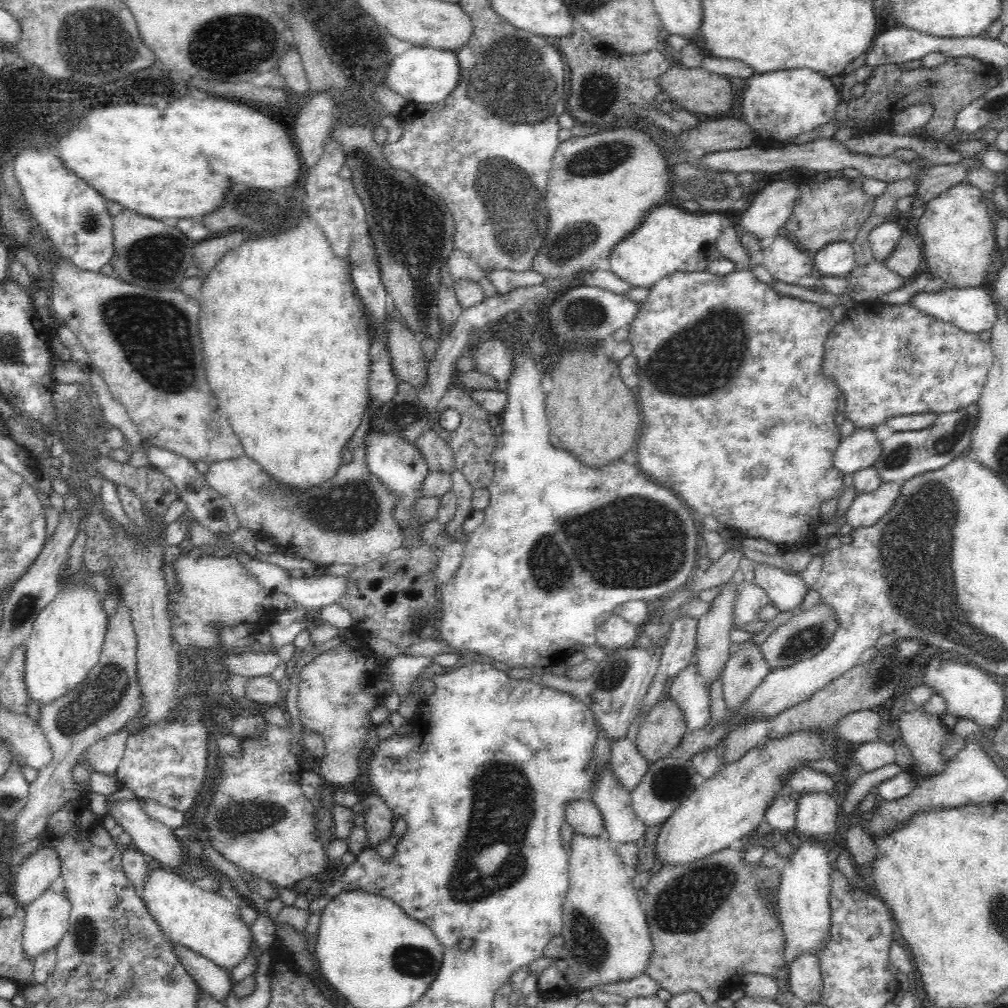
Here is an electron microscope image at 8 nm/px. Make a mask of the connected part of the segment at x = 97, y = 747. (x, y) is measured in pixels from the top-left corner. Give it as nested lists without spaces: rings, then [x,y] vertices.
[[[123,728],[98,740],[86,750],[81,762],[90,770],[114,775],[125,754],[128,730]]]

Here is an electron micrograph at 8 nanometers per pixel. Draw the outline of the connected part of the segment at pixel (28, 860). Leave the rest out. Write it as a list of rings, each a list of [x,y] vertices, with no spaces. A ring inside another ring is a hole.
[[[56,849],[39,850],[28,855],[15,869],[9,892],[22,908],[33,903],[60,876]]]

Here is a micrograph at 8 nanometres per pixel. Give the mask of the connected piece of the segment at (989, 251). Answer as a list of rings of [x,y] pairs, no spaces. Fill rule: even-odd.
[[[962,181],[925,203],[924,214],[916,220],[916,230],[924,245],[924,268],[937,282],[934,289],[987,285],[987,270],[993,263],[997,245],[995,222],[988,216],[989,202],[985,195]]]

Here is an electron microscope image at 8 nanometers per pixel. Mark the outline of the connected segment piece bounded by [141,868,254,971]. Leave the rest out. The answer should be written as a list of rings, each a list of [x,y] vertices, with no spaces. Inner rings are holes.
[[[158,868],[149,871],[141,897],[166,939],[196,952],[220,968],[230,971],[252,954],[253,936],[249,924],[242,919],[240,906],[232,904],[217,890],[200,889],[192,880]]]

